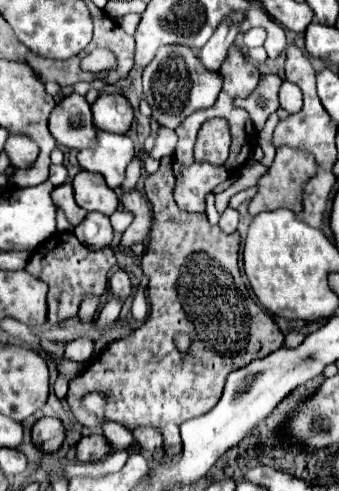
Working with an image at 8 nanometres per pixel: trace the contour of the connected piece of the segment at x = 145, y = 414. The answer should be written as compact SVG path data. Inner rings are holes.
M164 156L160 160L158 172L150 174L146 178L146 198L152 204L154 210L154 228L150 232L150 244L142 256L142 270L148 276L148 300L150 300L150 314L142 328L134 330L128 338L116 340L108 348L102 350L102 354L88 364L88 368L80 374L80 378L74 378L70 382L68 390L68 404L76 416L76 420L82 426L94 428L100 426L98 418L94 414L88 414L88 410L82 406L82 400L90 392L100 392L106 396L104 406L104 418L114 420L128 430L134 430L136 426L154 426L164 436L164 452L168 456L178 456L182 452L182 440L180 440L180 424L184 420L196 418L200 414L206 414L216 406L220 400L226 376L232 370L238 370L252 362L254 358L264 358L270 352L278 350L284 342L284 334L272 320L272 316L250 298L250 292L242 280L242 272L238 268L238 250L240 250L240 232L224 234L218 226L212 226L206 218L206 214L196 212L184 212L178 208L178 204L172 198L172 156ZM176 332L188 332L192 336L192 346L188 352L180 352L176 348L174 336ZM206 340L224 340L224 354L214 350Z

